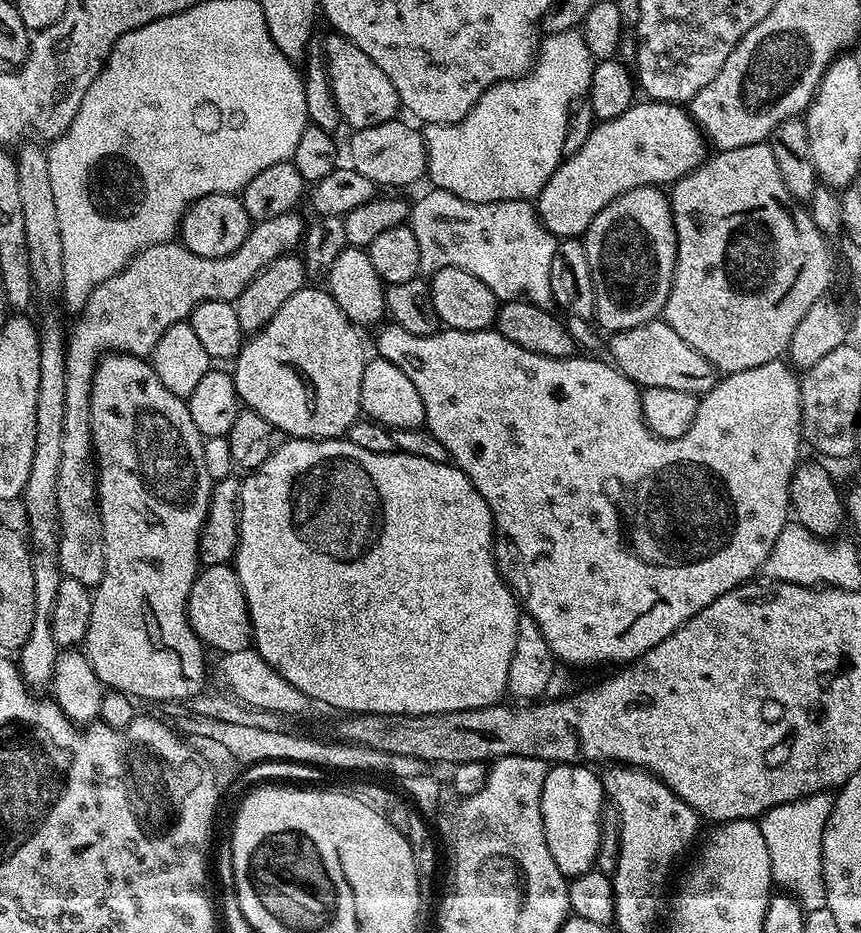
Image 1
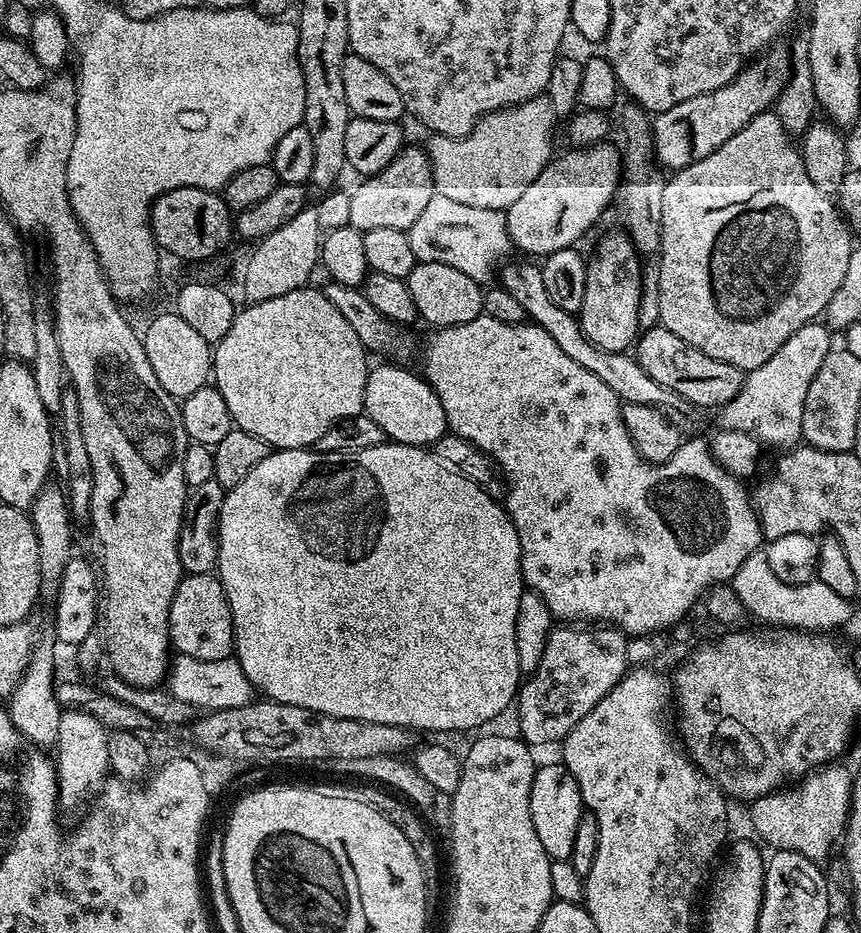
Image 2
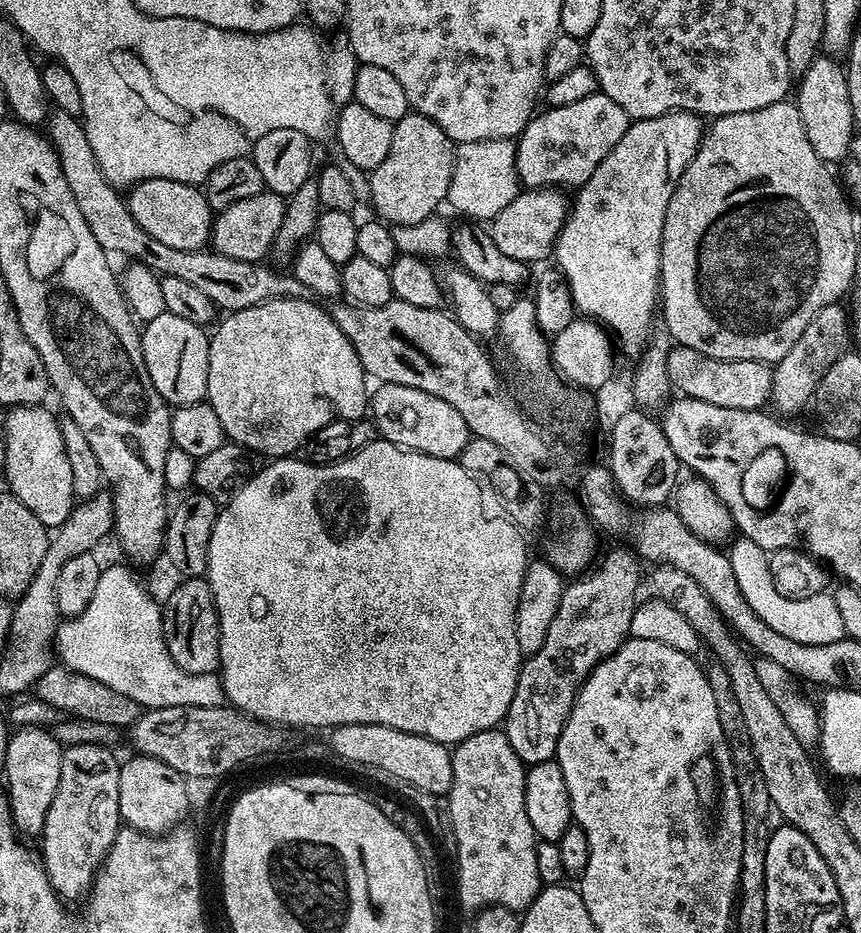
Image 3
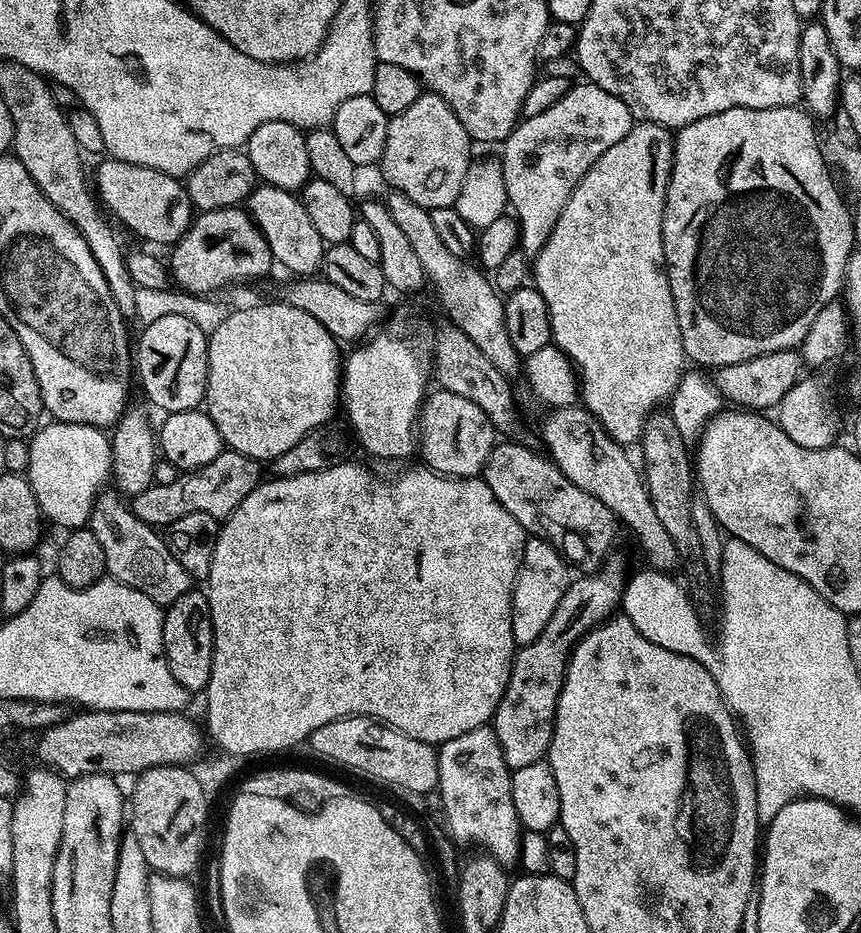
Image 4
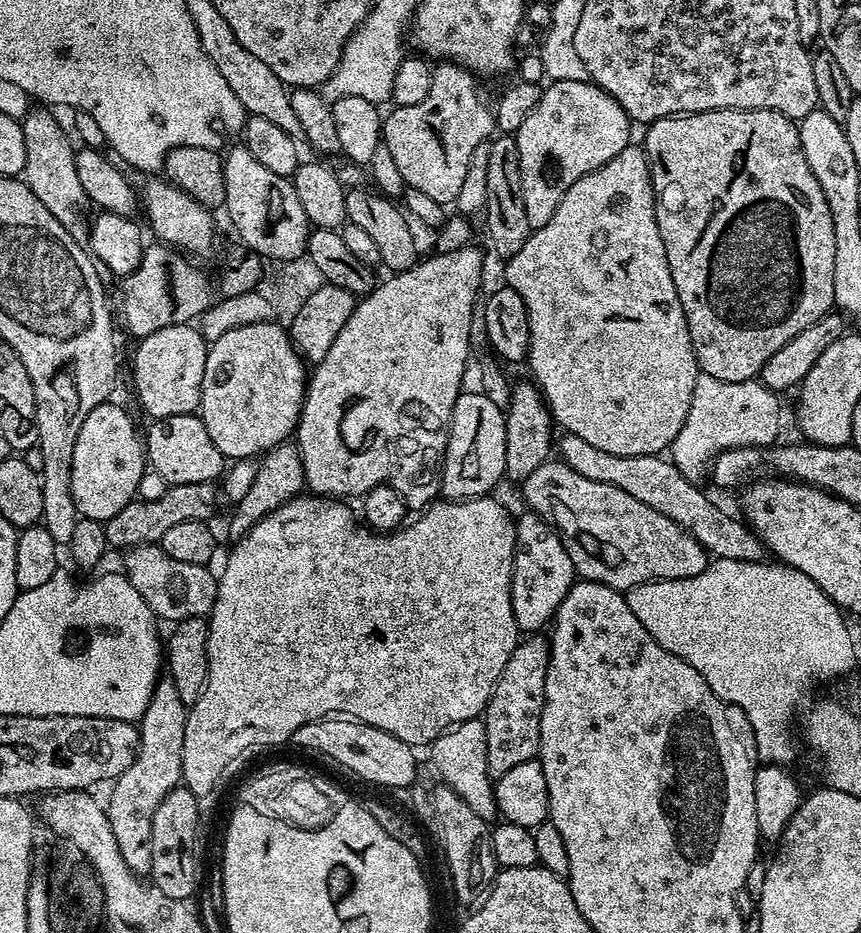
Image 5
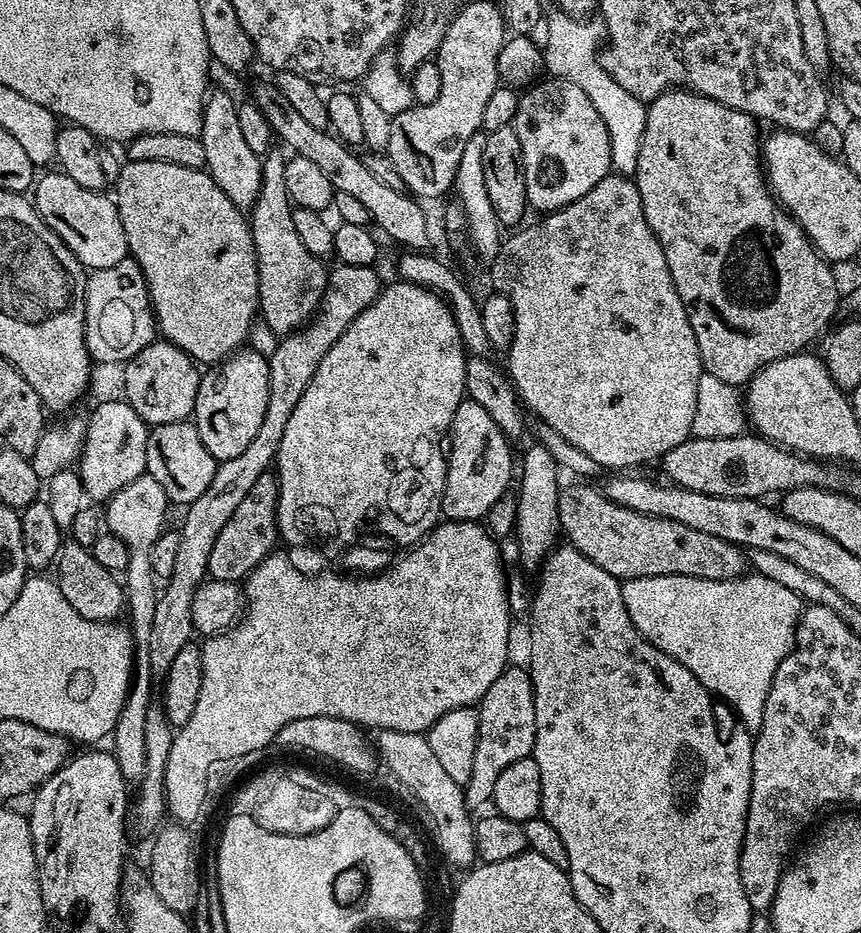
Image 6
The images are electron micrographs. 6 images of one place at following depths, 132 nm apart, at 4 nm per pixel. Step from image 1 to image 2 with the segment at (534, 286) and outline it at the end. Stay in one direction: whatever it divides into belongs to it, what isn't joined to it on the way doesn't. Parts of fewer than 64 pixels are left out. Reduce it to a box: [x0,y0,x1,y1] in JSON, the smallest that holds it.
[407,196,513,286]

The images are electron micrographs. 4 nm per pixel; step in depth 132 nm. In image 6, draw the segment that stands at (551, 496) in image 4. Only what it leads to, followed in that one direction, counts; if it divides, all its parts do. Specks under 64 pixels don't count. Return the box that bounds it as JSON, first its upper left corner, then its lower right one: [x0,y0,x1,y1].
[558,482,746,582]

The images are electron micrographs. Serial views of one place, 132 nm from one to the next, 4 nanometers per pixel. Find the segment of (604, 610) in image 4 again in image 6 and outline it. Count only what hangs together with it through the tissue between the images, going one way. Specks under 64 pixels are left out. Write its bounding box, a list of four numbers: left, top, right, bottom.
[462,666,536,810]

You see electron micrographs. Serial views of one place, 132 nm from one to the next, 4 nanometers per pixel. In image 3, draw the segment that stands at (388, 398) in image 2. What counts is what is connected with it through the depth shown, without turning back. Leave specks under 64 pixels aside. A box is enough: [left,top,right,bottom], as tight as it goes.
[370,384,470,460]

